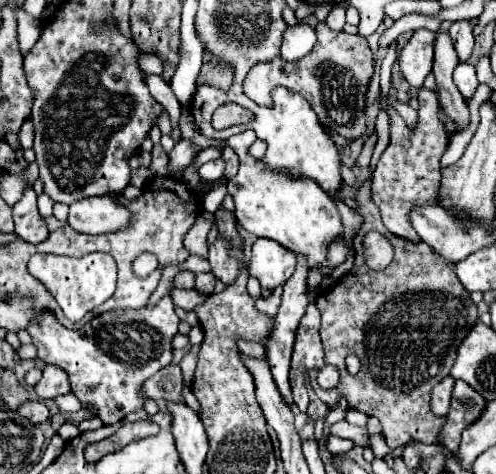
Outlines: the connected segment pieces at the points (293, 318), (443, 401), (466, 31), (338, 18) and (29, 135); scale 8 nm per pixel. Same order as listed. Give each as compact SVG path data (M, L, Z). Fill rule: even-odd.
M298 256L298 266L296 272L292 274L292 278L284 284L284 294L282 294L282 306L280 312L272 324L272 336L264 342L266 348L266 360L270 364L272 376L276 380L276 386L280 388L280 394L284 396L284 400L288 404L292 404L292 392L290 392L290 380L288 380L288 370L290 370L290 356L292 356L292 346L294 346L294 338L296 338L296 328L300 318L306 312L308 306L308 298L306 298L306 276L308 276L308 268L306 268L306 260L304 256Z
M452 376L444 378L440 384L434 386L434 390L432 390L432 412L434 414L438 414L438 416L446 416L448 414L452 388L454 388L454 378Z
M456 20L450 26L450 36L452 36L454 48L456 48L458 56L460 56L460 62L466 62L468 56L472 54L472 48L474 48L472 30L474 30L474 26L472 26L470 20Z
M335 6L327 16L325 23L332 30L343 30L346 23L346 8Z
M26 120L22 124L22 130L20 130L18 138L22 148L32 148L32 142L34 142L34 126L32 126L30 120Z

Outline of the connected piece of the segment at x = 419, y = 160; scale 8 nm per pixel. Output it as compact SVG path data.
M390 88L390 146L380 156L374 180L372 180L372 202L380 208L384 226L398 238L420 242L416 230L412 230L408 220L408 210L414 202L430 202L438 204L438 186L440 186L440 158L448 148L448 134L444 124L438 120L438 98L434 90L420 88L418 96L422 96L418 108L418 126L410 130L406 122L392 108L392 100L396 98L396 90Z

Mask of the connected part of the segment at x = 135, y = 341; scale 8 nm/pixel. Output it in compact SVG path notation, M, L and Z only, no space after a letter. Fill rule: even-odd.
M170 292L158 300L154 306L146 306L142 310L110 310L104 312L88 322L88 326L82 326L78 330L68 330L64 328L50 312L42 312L30 326L28 332L32 336L32 344L38 348L38 358L42 358L46 364L58 366L64 372L68 372L70 384L72 384L72 394L80 402L90 402L98 408L98 416L104 424L116 424L122 418L126 418L130 412L140 410L144 406L144 400L138 398L140 386L146 378L162 370L172 362L172 340L178 332L178 318L172 306Z

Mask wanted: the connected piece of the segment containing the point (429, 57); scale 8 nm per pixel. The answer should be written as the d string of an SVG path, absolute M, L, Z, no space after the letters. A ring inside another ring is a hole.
M416 30L398 54L400 72L414 88L420 88L424 84L424 78L432 72L434 36L436 34L430 30Z

